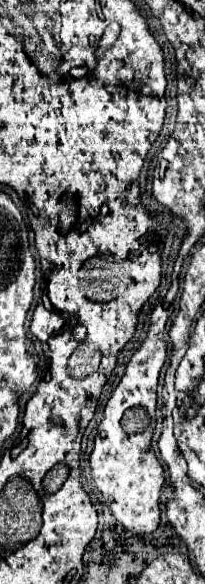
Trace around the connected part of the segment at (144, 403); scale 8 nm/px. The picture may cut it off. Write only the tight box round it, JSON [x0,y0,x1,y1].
[89,307,167,535]

